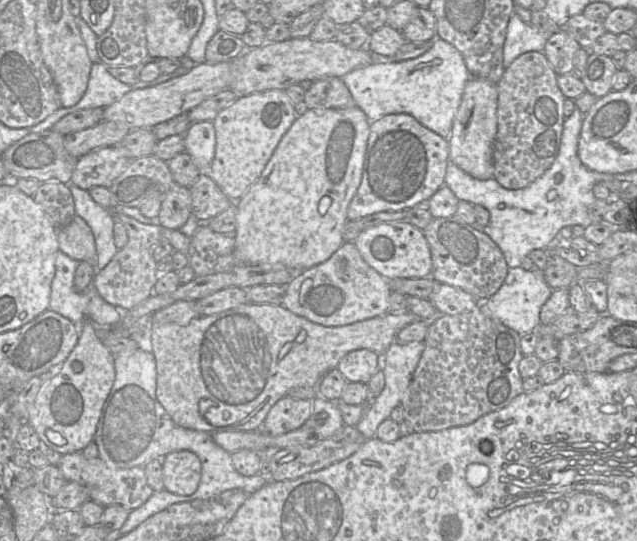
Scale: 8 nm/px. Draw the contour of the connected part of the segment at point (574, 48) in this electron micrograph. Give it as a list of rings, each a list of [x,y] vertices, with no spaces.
[[[559,29],[547,40],[543,52],[555,73],[564,75],[572,72],[574,57],[580,48],[567,31]]]

